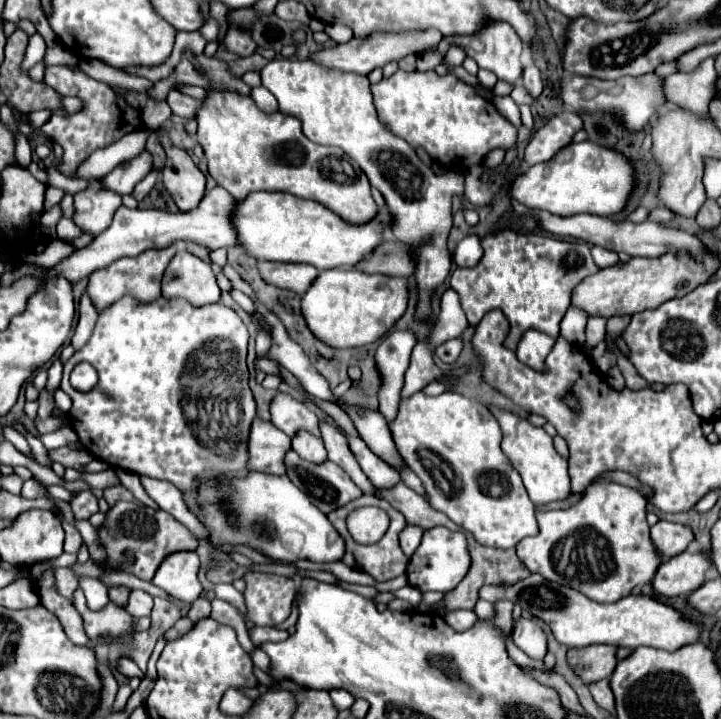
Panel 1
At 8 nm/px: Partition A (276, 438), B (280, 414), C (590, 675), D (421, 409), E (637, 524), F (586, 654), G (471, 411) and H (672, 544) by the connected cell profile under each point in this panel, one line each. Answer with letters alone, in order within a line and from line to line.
A
B
C F
D G
E
H

